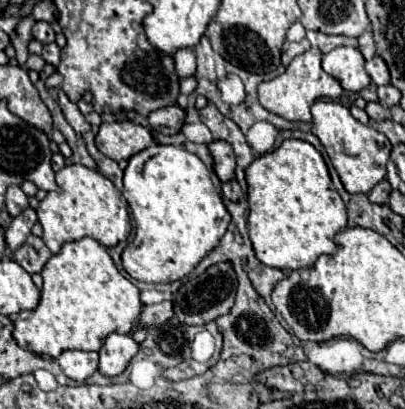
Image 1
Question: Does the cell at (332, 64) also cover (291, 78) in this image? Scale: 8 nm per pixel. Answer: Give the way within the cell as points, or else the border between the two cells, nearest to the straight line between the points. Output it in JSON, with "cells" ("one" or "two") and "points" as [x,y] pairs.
{"cells":"two","points":[[323,53],[321,68],[329,76],[339,81],[345,93]]}

